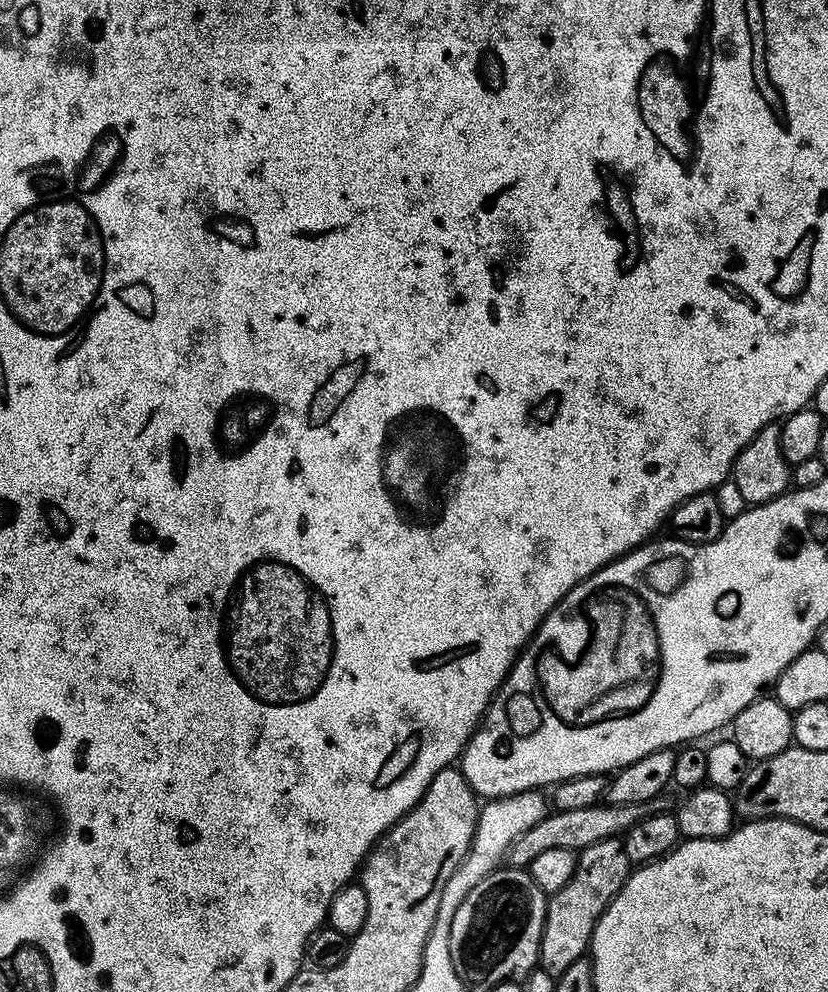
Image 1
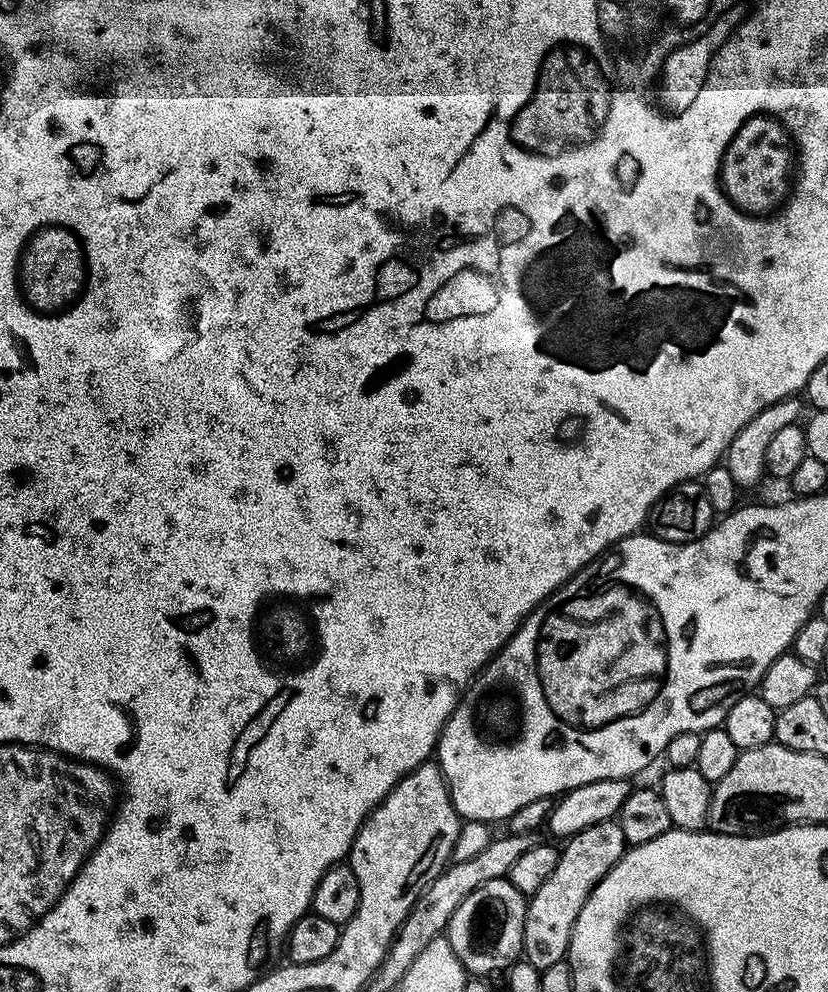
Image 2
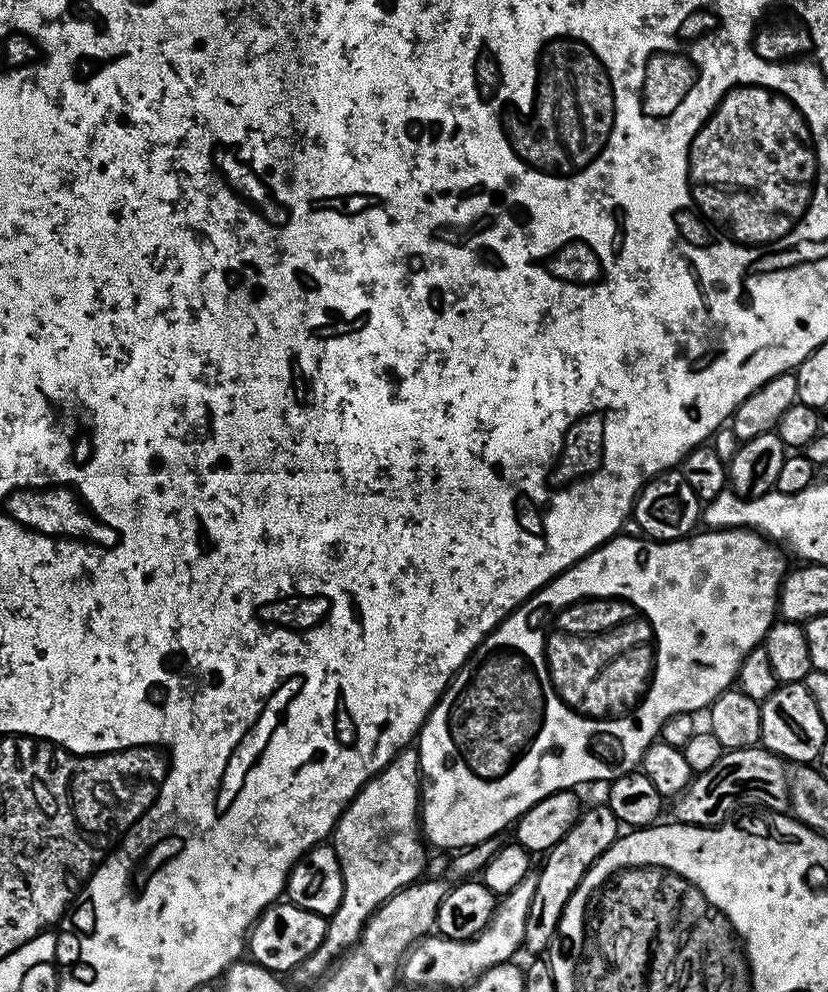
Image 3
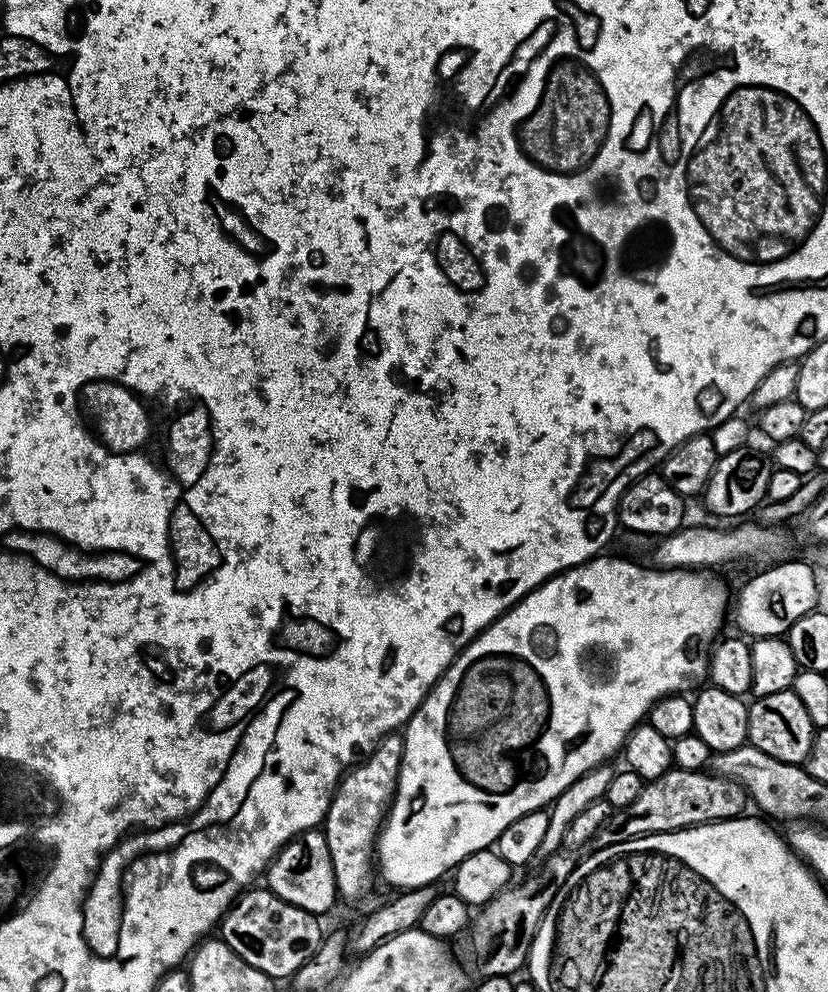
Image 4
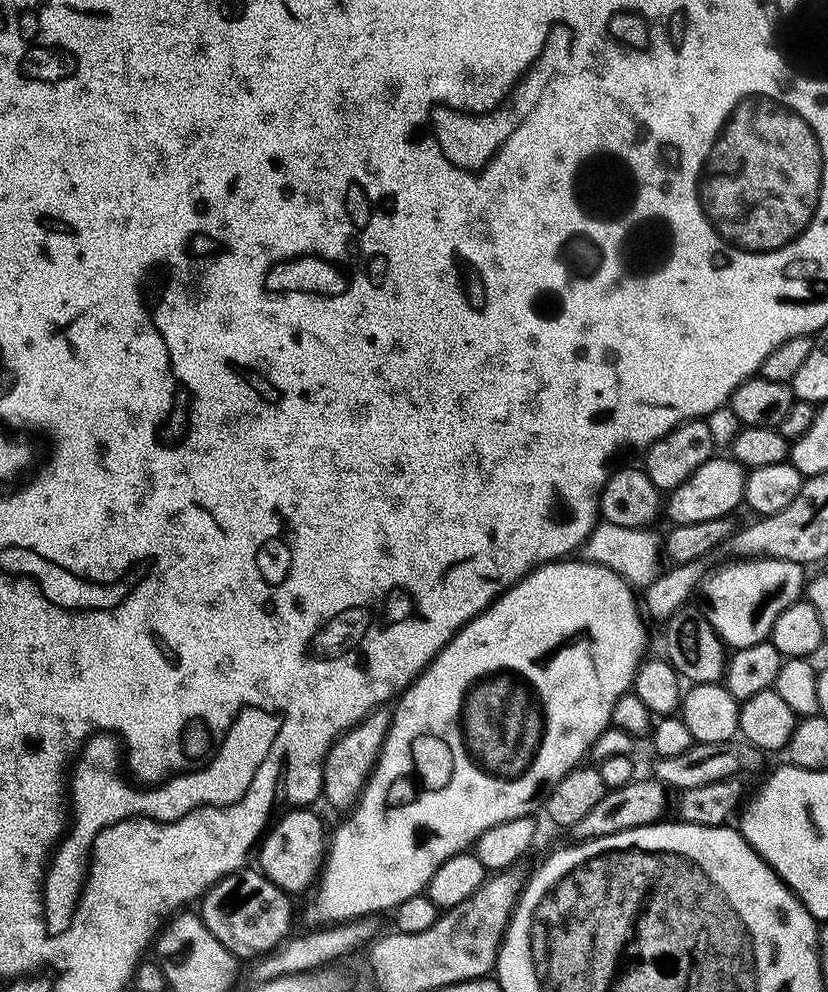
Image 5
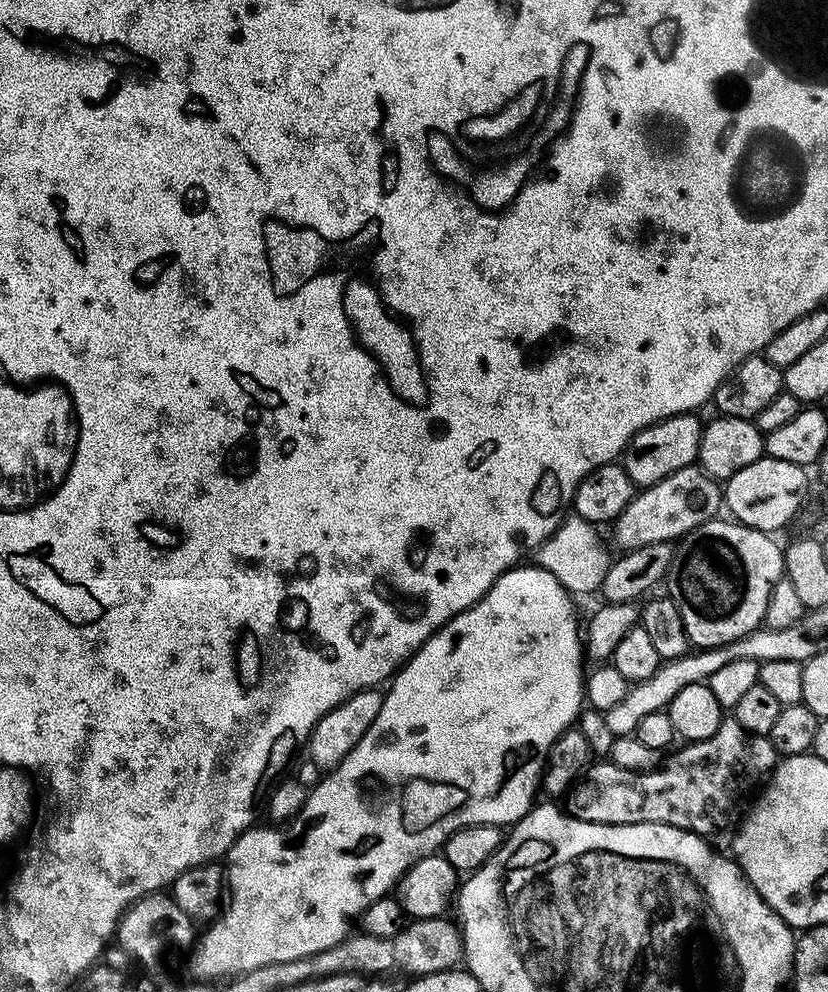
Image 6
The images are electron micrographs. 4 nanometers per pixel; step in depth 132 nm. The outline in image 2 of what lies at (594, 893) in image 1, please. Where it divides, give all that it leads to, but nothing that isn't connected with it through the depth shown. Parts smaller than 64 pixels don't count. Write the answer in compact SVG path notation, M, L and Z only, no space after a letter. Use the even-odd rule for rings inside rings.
M616 820L586 826L586 830L567 837L563 844L564 848L559 849L558 866L551 868L547 873L549 876L537 886L526 910L522 956L527 964L541 970L567 961L574 922L578 922L578 914L582 914L582 906L586 906L586 898L590 898L598 882L614 870L626 851L622 826Z

